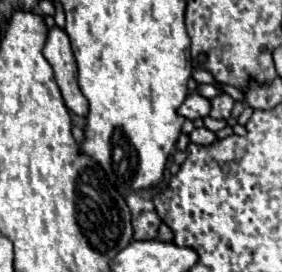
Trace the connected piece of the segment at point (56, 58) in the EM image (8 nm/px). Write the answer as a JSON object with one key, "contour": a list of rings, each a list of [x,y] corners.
{"contour":[[[60,28],[50,30],[48,42],[44,46],[44,58],[54,68],[54,78],[60,86],[60,92],[68,110],[72,110],[78,116],[86,116],[86,98],[78,88],[78,80],[76,80],[78,70],[74,64],[70,40],[64,30]]]}

